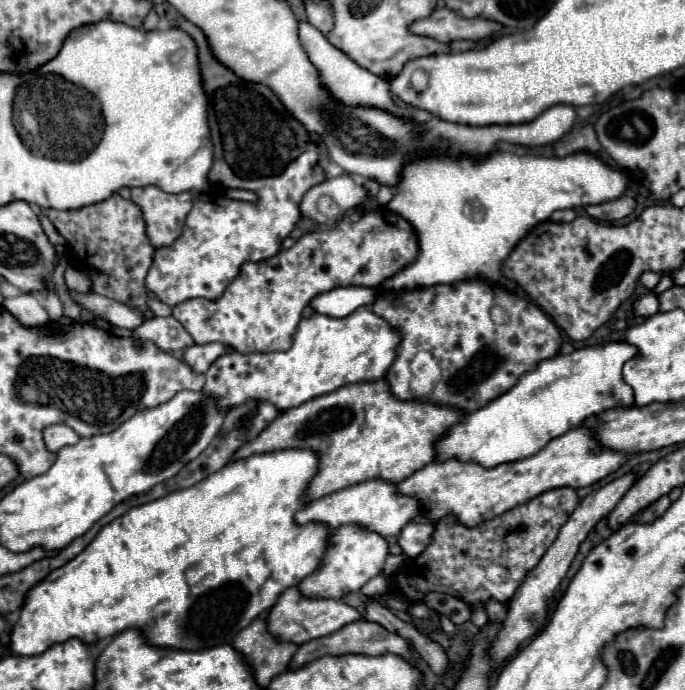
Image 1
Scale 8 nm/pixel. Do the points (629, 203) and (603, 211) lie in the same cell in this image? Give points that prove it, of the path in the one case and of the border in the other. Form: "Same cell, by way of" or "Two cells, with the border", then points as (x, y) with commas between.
Same cell, by way of (616, 206)

